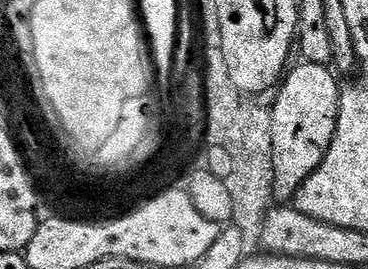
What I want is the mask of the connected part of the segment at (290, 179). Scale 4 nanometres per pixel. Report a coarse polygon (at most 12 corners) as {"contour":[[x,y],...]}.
{"contour":[[302,61],[272,99],[274,199],[323,164],[342,87]]}

